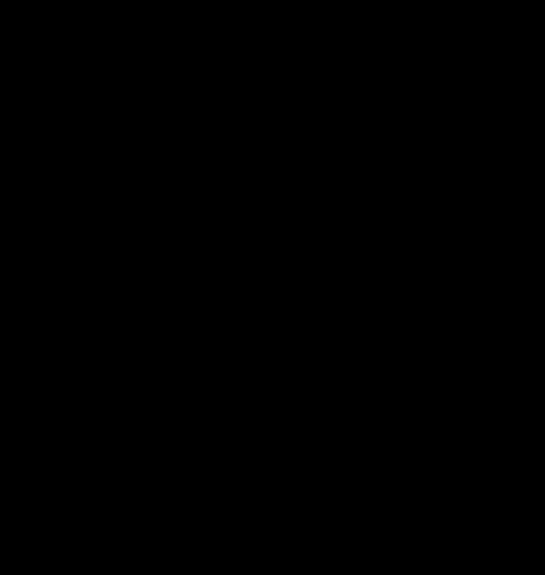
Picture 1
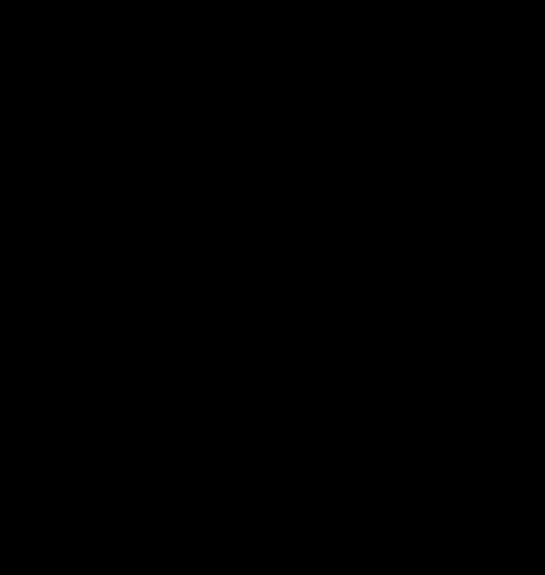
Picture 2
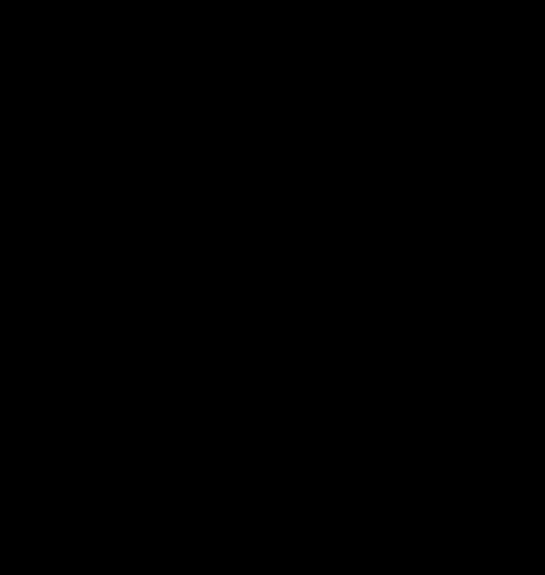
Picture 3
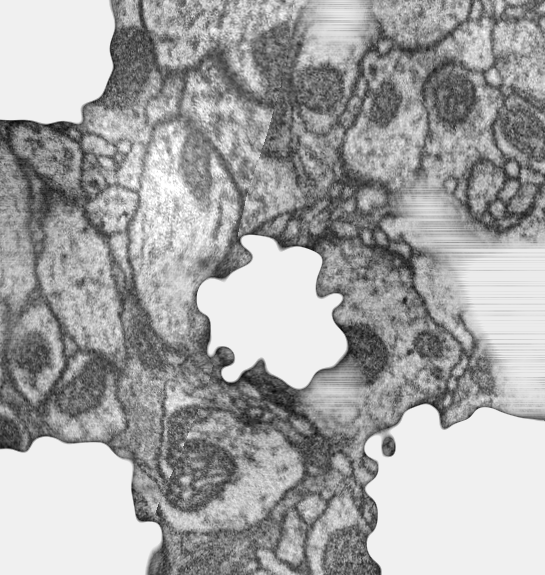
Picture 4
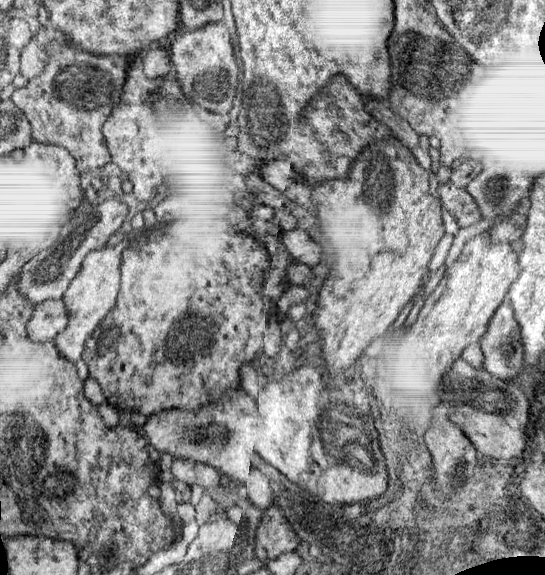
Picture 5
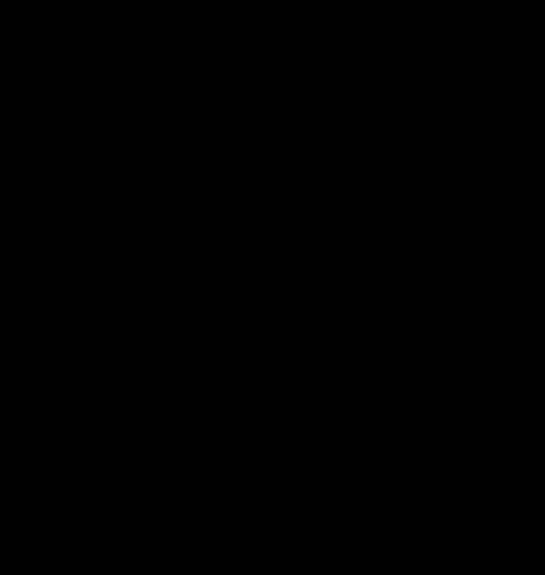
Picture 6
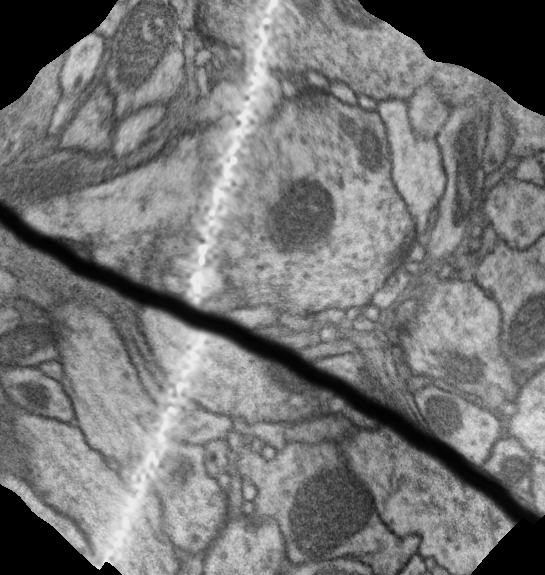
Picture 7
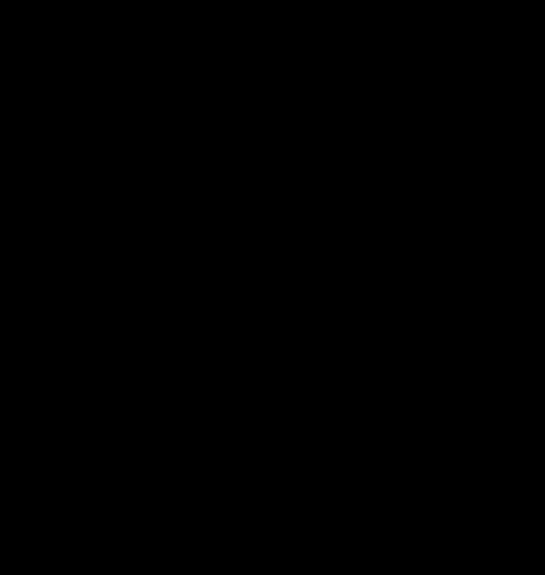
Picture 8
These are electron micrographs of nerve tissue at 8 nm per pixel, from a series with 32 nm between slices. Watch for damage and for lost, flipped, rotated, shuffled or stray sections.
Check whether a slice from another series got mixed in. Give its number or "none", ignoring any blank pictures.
none

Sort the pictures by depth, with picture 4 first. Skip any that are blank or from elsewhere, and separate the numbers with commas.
4, 7, 5

